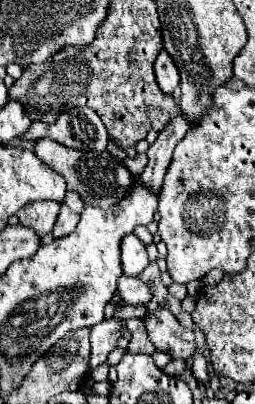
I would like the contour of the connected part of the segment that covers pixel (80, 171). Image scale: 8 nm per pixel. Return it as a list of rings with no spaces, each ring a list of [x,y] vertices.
[[[37,140],[33,152],[41,162],[45,162],[49,168],[61,174],[67,182],[67,190],[79,192],[87,206],[109,208],[117,200],[121,200],[127,194],[129,186],[133,184],[133,174],[127,168],[119,166],[107,150],[105,152],[83,152],[83,150],[65,148],[63,144],[57,144],[55,140]]]

